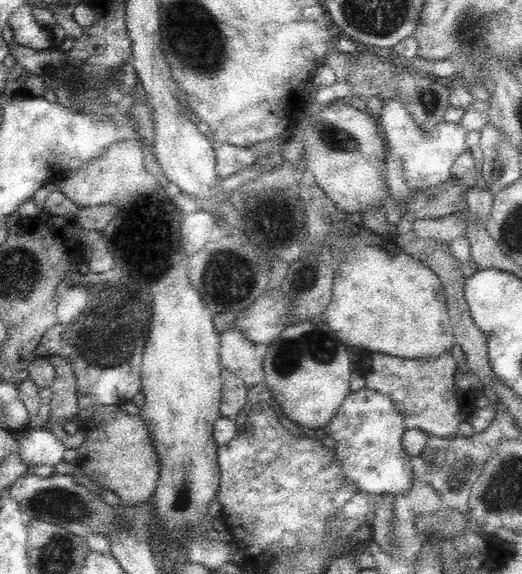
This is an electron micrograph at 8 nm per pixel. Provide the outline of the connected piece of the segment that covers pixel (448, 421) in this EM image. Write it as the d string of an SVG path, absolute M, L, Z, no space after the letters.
M451 350L434 359L402 359L372 352L360 374L365 380L366 387L394 401L396 412L404 417L404 424L408 429L420 429L428 435L449 438L459 432L460 422L468 420L475 408L475 400L489 394L480 383L468 391L456 387L456 363Z

